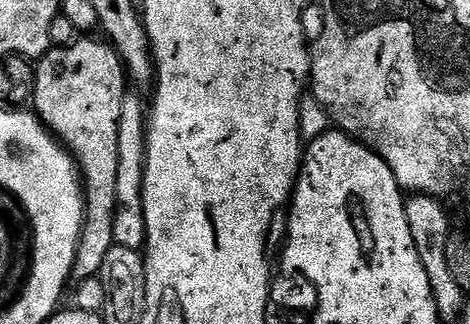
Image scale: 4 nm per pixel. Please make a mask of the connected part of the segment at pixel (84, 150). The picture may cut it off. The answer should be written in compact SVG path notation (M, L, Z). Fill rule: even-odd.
M78 38L65 48L50 47L36 65L37 85L31 97L35 115L66 148L79 165L85 194L85 226L81 229L81 241L75 254L72 279L80 282L100 273L103 258L114 248L113 223L117 209L119 190L119 118L123 114L123 98L127 93L127 73L121 56L113 45L93 38Z

